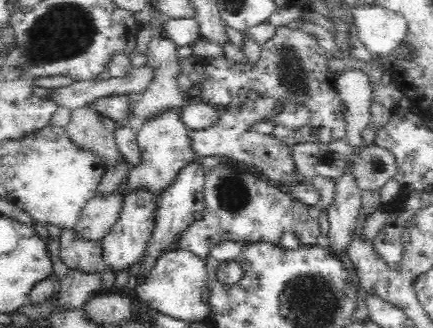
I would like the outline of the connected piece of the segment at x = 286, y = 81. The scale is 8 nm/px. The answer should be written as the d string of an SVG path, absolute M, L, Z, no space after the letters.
M288 26L276 28L276 34L267 42L260 46L260 59L255 64L247 62L233 62L228 60L225 55L221 57L209 57L203 60L205 69L209 71L209 80L203 82L201 86L201 102L211 103L216 106L227 106L231 103L244 103L249 97L275 97L277 104L286 105L287 103L301 103L311 111L311 122L298 129L290 129L277 122L265 124L263 120L251 126L251 129L259 133L270 134L279 140L283 140L289 146L301 144L302 142L331 142L333 139L346 139L347 121L343 113L344 102L339 96L336 88L336 78L333 72L325 68L325 63L331 58L316 42L313 36L305 33L302 29L291 29Z

